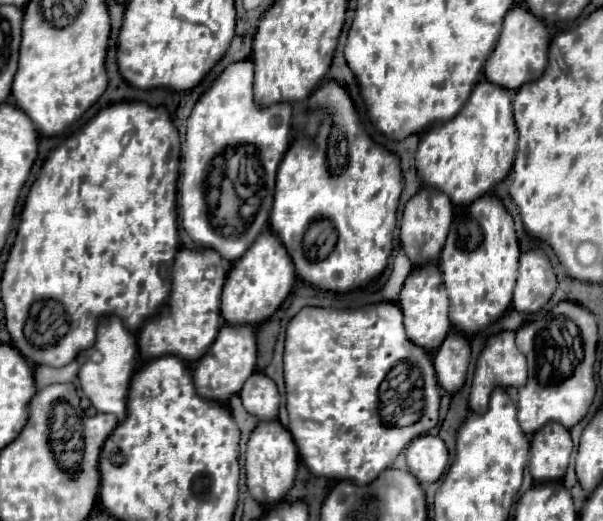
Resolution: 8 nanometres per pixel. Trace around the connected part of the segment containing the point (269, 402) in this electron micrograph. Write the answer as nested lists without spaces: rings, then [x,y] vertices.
[[[254,372],[242,392],[240,398],[244,402],[244,408],[258,420],[276,420],[278,418],[278,408],[280,408],[280,394],[274,384],[266,374]]]

